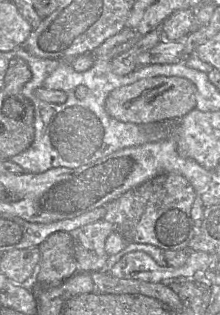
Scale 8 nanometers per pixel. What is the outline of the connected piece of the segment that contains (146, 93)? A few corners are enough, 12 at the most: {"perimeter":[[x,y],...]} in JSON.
{"perimeter":[[157,76],[114,89],[111,117],[176,121],[195,109],[190,80]]}

